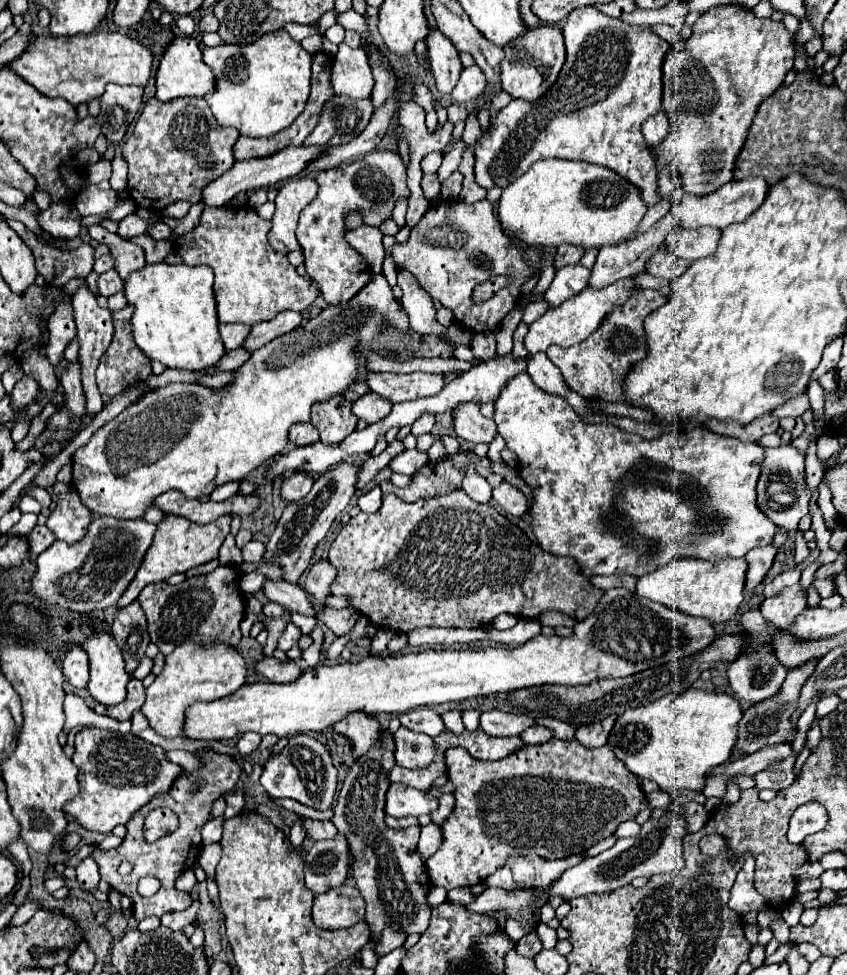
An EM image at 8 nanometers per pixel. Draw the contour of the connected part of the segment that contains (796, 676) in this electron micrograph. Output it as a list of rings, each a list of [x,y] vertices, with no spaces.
[[[811,660],[807,662],[805,666],[799,666],[799,668],[793,668],[787,672],[787,680],[783,684],[783,688],[779,690],[779,694],[775,694],[773,698],[767,698],[765,702],[759,702],[755,706],[751,706],[749,710],[743,712],[743,720],[739,722],[739,740],[735,744],[735,754],[739,750],[743,750],[745,754],[753,754],[757,750],[761,750],[763,746],[769,746],[769,744],[781,744],[781,742],[791,742],[793,740],[793,730],[791,730],[791,722],[789,722],[789,716],[795,712],[795,702],[797,702],[797,694],[801,690],[801,686],[805,684],[805,680],[813,674],[815,670],[815,664],[817,660]]]

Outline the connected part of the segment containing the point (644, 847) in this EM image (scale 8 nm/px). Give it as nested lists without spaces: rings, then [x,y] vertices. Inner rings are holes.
[[[665,812],[659,820],[647,820],[635,838],[619,838],[613,848],[605,850],[603,854],[585,858],[585,862],[577,864],[575,868],[567,870],[553,882],[549,888],[549,894],[545,896],[547,900],[553,896],[563,896],[563,900],[587,896],[587,894],[609,894],[617,888],[623,888],[631,884],[633,878],[645,876],[651,878],[655,874],[663,872],[681,872],[683,868],[683,856],[681,856],[681,842],[687,834],[687,830],[677,822],[677,818],[671,812]],[[679,828],[679,832],[677,832]]]

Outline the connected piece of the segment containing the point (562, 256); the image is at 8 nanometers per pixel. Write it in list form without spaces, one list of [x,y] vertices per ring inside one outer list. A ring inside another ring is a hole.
[[[559,246],[557,248],[557,256],[555,256],[555,268],[559,270],[561,266],[579,264],[579,260],[581,260],[583,254],[585,254],[585,250],[581,250],[577,246]]]

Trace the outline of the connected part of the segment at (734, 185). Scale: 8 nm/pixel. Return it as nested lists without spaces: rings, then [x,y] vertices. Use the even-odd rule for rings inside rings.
[[[751,176],[745,180],[733,180],[725,186],[721,186],[719,190],[715,190],[713,194],[705,194],[705,196],[693,196],[693,194],[683,194],[681,202],[675,204],[673,214],[679,218],[679,226],[683,228],[701,228],[701,226],[713,226],[713,228],[725,228],[729,224],[743,222],[745,218],[749,218],[767,198],[769,186],[765,182],[765,178],[761,176]]]

